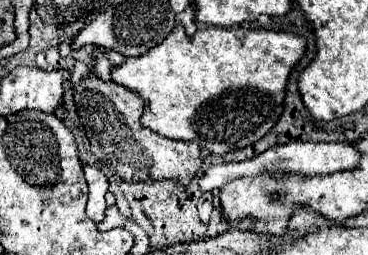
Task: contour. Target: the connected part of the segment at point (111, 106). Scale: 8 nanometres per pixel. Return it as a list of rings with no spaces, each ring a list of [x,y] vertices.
[[[86,77],[74,89],[74,101],[78,117],[88,133],[92,153],[102,161],[108,161],[124,181],[140,183],[170,179],[176,185],[186,187],[194,177],[198,177],[202,169],[200,145],[194,141],[172,141],[142,127],[140,117],[144,101],[136,91],[128,91],[128,87],[98,77]]]

